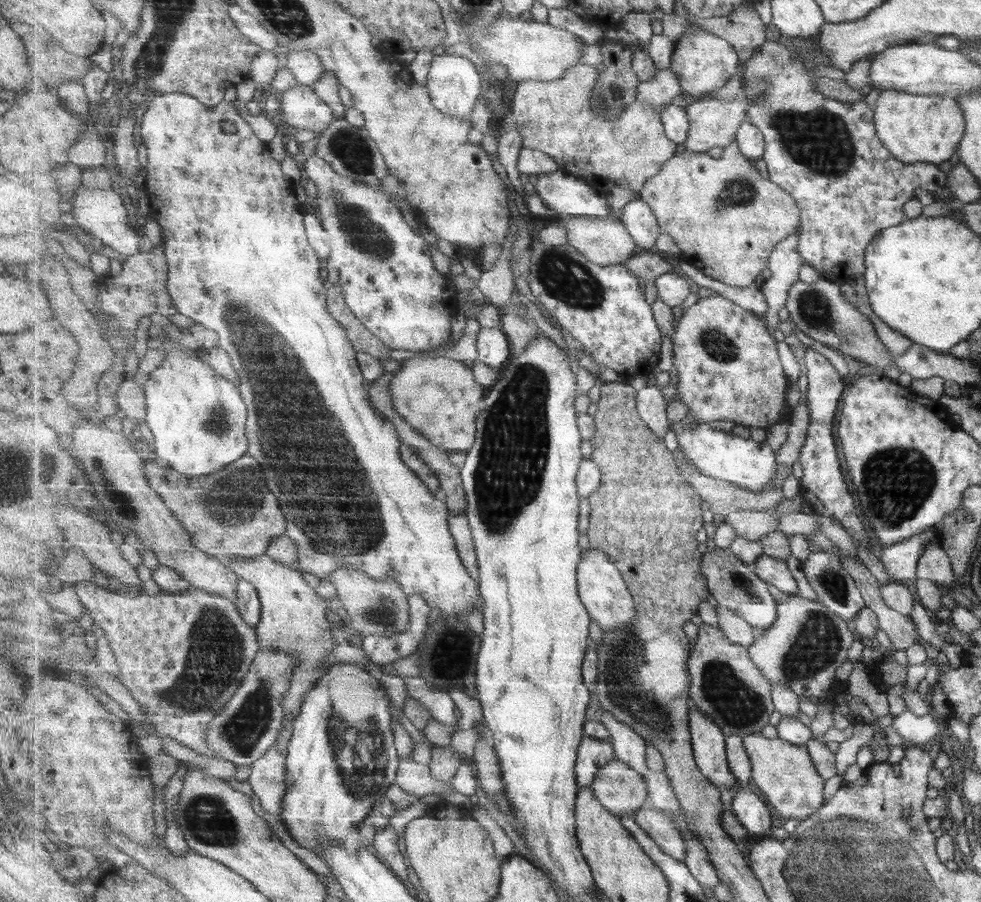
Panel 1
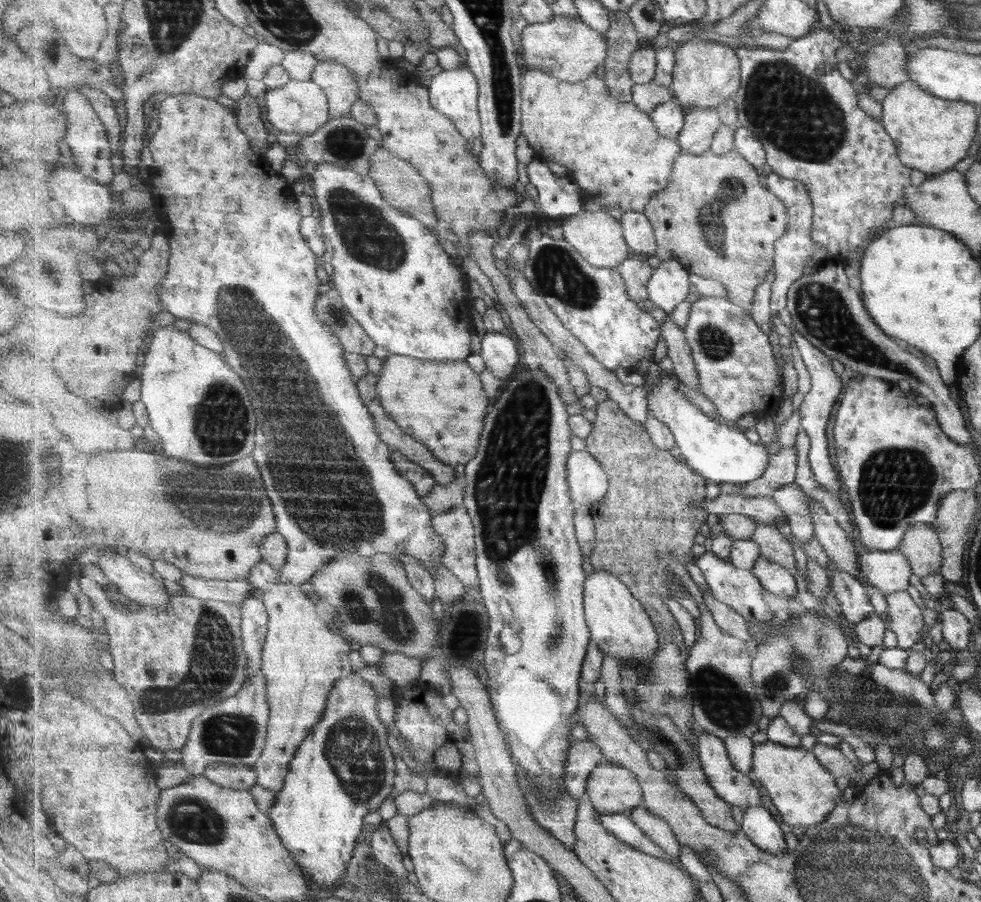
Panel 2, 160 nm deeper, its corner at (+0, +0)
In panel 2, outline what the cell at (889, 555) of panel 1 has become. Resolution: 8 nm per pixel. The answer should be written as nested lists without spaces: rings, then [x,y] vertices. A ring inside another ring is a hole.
[[[869,550],[856,558],[856,578],[874,586],[881,594],[905,591],[911,573],[906,558],[896,550]]]

